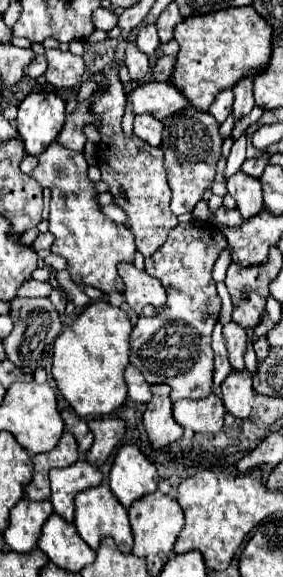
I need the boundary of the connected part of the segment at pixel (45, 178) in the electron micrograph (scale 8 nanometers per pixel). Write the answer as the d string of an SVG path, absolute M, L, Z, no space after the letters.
M55 140L39 156L37 168L31 172L43 188L51 190L49 232L55 236L51 252L67 260L67 270L77 286L93 286L105 294L123 292L117 264L133 262L133 254L137 250L135 238L125 224L115 224L101 212L101 206L97 204L99 192L87 178L87 168L89 164L83 152L69 152Z

